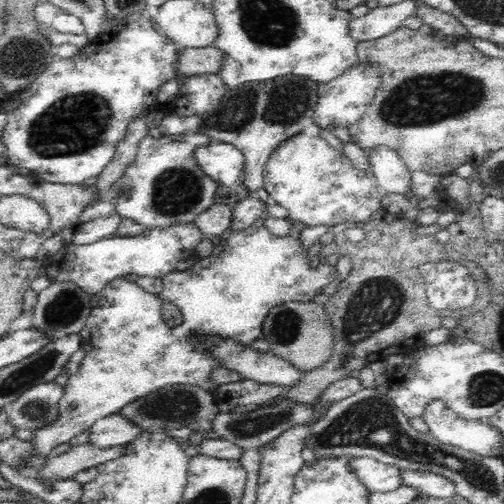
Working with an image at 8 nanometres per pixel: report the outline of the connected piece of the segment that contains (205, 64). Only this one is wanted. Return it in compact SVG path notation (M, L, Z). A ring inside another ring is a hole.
M180 48L180 74L183 76L212 76L220 75L224 68L226 53L220 48Z

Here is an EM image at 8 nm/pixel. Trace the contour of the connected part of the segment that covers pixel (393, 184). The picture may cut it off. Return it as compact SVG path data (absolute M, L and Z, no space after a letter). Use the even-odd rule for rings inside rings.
M380 146L368 153L379 190L383 193L403 194L412 198L412 175L402 157L390 148Z

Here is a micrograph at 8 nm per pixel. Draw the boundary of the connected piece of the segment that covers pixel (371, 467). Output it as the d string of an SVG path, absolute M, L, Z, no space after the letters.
M372 457L354 458L350 465L372 492L394 492L404 485L400 465L384 463Z

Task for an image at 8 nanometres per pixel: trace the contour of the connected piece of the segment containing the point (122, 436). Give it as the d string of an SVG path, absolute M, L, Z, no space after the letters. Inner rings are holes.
M114 413L96 420L91 427L90 444L102 448L123 446L132 443L144 433L142 426L126 418L122 413Z

